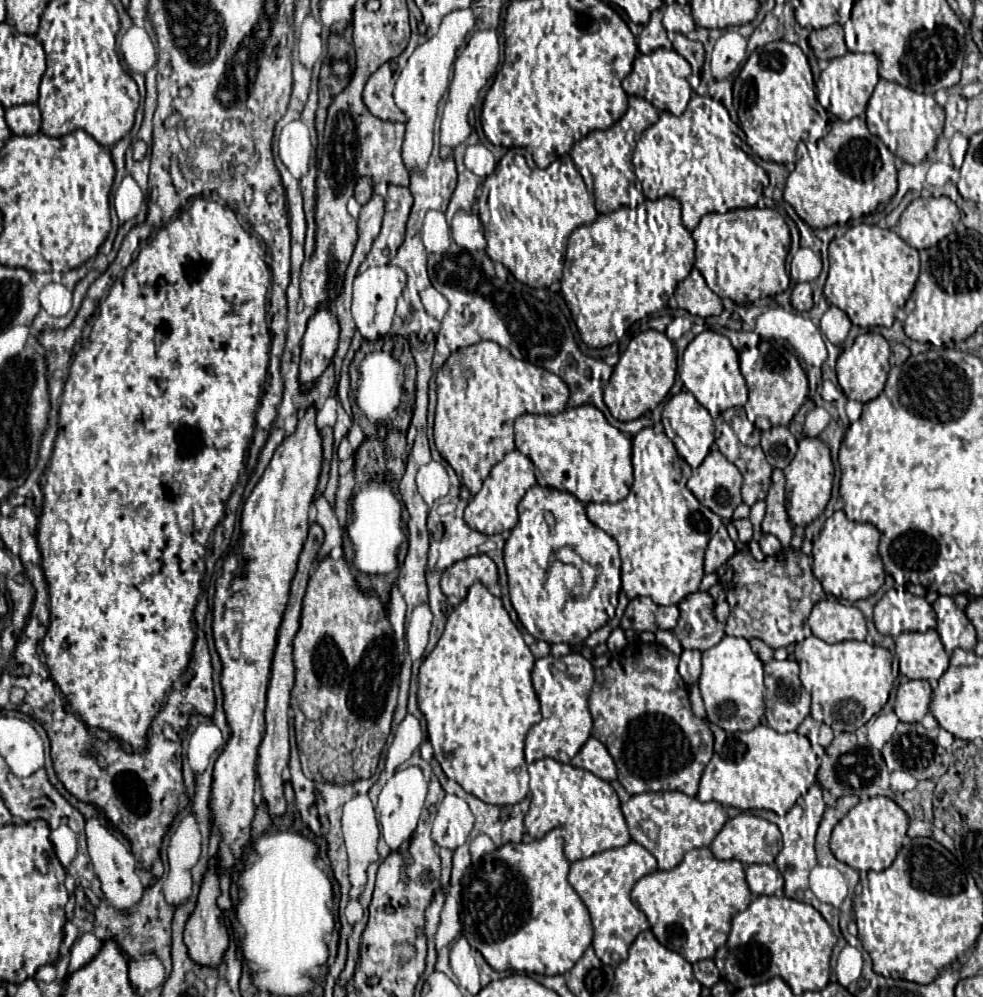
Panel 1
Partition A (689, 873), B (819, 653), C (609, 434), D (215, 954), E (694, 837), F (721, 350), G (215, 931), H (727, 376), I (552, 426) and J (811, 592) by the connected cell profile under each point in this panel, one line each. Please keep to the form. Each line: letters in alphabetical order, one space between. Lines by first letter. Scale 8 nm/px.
A
B
C I
D G
E
F H
J

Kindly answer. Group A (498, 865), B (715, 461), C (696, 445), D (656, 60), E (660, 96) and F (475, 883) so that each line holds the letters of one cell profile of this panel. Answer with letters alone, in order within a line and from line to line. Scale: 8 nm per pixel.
A F
B
C
D E

